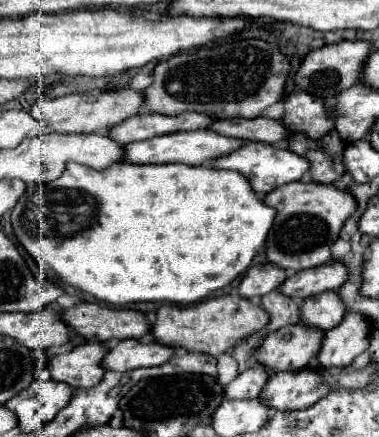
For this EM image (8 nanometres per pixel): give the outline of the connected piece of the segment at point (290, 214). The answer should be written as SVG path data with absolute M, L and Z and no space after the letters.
M287 183L267 193L263 199L277 209L275 223L267 235L267 259L285 271L303 271L331 259L329 247L339 239L345 221L357 211L357 199L349 189L321 183Z

